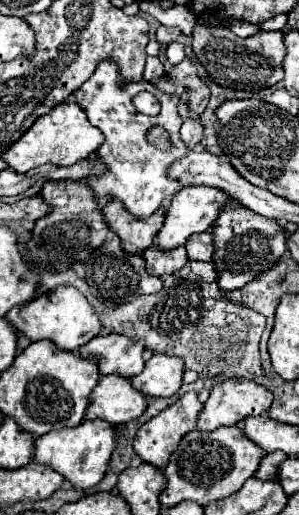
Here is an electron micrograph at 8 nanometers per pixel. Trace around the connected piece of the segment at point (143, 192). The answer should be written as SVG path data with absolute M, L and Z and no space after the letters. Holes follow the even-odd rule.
M99 61L95 73L77 89L77 93L71 95L71 101L81 105L85 109L91 125L101 129L101 133L105 135L105 141L95 151L95 157L89 157L89 161L103 163L105 173L97 175L97 177L89 177L85 181L85 185L93 189L95 199L103 199L103 197L117 199L125 205L127 211L131 211L133 217L147 219L157 209L165 207L169 203L169 199L183 189L183 183L179 179L169 177L169 169L171 169L173 161L177 161L189 153L187 145L183 145L183 139L179 135L179 129L183 123L181 115L177 113L179 97L167 95L161 89L155 89L155 85L151 85L147 81L131 81L131 83L119 81L119 71L115 69L115 61ZM139 91L149 91L159 99L159 103L161 103L159 115L149 117L135 109L133 97ZM153 125L161 125L169 131L173 149L159 151L147 143L145 135L147 135L149 127L153 127Z

